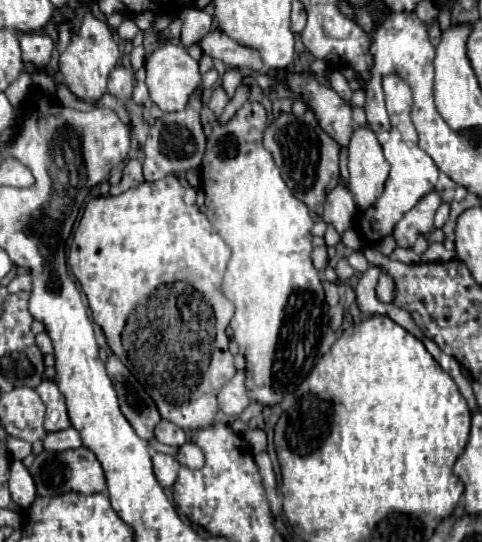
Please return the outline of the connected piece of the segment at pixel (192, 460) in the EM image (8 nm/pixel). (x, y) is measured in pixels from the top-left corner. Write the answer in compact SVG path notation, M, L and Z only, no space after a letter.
M183 445L177 453L177 461L185 467L191 467L191 469L201 469L205 465L203 451L197 445Z

